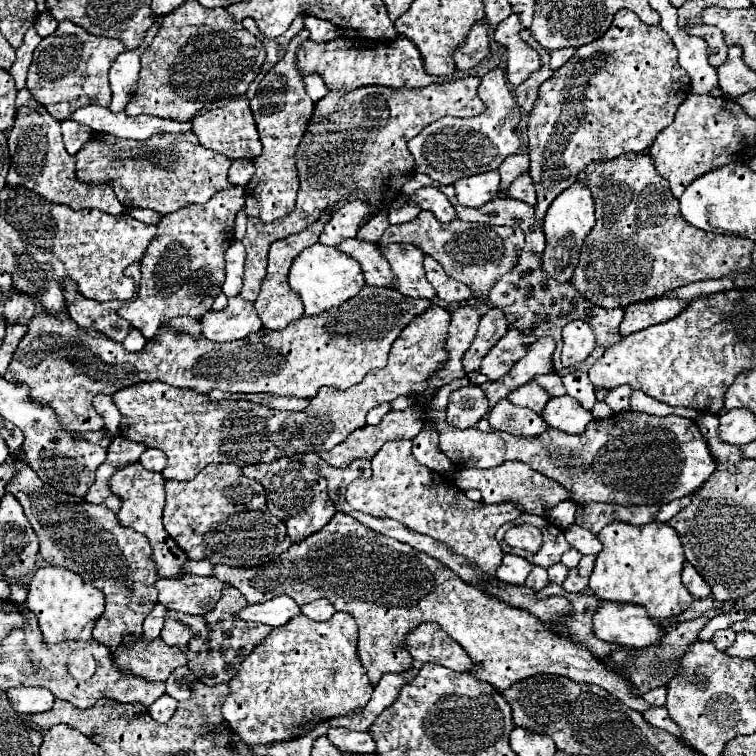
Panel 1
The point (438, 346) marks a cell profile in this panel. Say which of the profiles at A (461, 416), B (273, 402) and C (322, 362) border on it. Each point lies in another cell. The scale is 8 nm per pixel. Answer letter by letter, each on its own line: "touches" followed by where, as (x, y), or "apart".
A: apart
B: touches (284, 410)
C: touches (375, 368)

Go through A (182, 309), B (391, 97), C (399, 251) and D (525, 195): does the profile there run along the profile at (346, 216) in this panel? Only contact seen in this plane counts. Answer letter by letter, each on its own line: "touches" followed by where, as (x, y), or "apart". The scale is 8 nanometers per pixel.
A: apart
B: touches (342, 204)
C: apart
D: apart

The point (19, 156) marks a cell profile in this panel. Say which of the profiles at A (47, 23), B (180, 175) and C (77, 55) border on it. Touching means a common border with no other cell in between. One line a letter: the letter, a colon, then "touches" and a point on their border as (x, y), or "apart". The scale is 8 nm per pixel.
A: apart
B: touches (97, 184)
C: touches (46, 109)

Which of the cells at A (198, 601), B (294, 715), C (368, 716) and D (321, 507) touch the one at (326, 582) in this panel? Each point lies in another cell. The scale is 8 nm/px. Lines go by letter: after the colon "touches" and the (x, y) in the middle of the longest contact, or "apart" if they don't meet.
A: touches (220, 579)
B: touches (356, 646)
C: touches (388, 672)
D: touches (316, 531)

